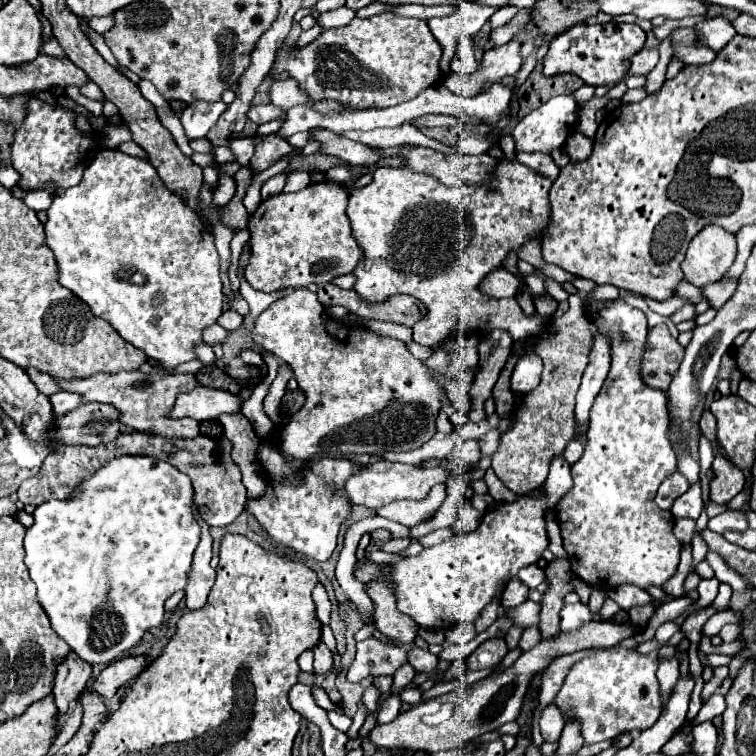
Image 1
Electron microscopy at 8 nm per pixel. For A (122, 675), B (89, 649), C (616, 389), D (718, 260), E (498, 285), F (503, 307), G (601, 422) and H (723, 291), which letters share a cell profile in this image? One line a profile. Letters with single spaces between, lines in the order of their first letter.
A
B
C G
D
E
F
H

